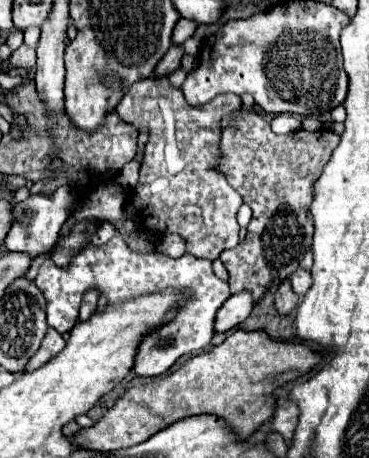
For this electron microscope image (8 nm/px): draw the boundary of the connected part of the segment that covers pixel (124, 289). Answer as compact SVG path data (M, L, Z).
M114 236L110 242L102 246L92 246L88 244L74 260L72 264L64 270L52 264L52 260L44 260L44 264L38 270L36 276L38 288L44 292L44 298L48 302L46 314L48 314L48 326L58 330L60 334L66 334L72 330L76 324L76 314L82 302L84 292L92 290L92 286L108 300L108 304L116 304L128 298L136 298L140 294L150 294L158 292L164 288L192 288L194 294L192 298L184 304L184 308L178 310L176 318L162 326L160 330L150 332L144 336L140 350L136 354L136 364L134 364L134 374L138 376L160 376L164 374L182 354L202 350L210 344L214 336L214 316L218 308L228 300L230 290L228 284L216 278L212 272L212 262L194 258L190 254L184 254L182 258L170 258L158 252L150 254L140 254L132 252L122 236Z

